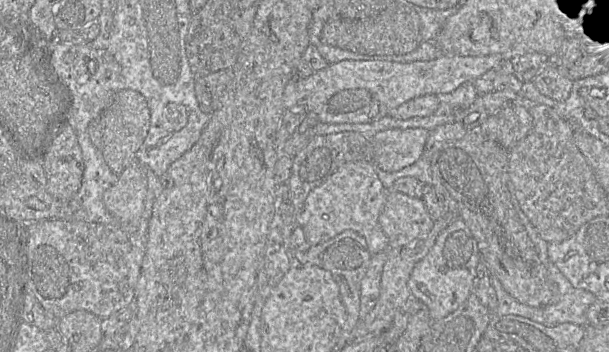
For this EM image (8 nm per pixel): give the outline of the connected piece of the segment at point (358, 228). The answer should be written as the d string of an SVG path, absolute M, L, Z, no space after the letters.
M348 162L340 166L323 183L311 190L303 210L297 215L311 246L324 243L346 230L352 230L365 238L371 255L389 249L388 238L379 224L379 215L389 191L378 178L373 162Z

